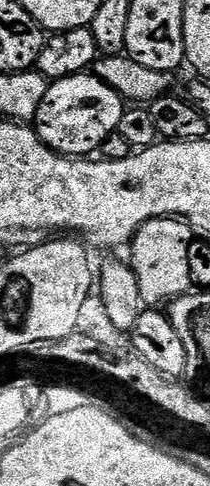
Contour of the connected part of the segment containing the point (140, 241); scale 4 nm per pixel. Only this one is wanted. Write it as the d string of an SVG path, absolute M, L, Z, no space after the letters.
M157 217L144 223L136 231L134 240L128 246L128 252L130 252L128 264L136 275L143 306L162 307L162 304L165 306L191 292L188 265L188 249L191 240L191 226L177 217Z

